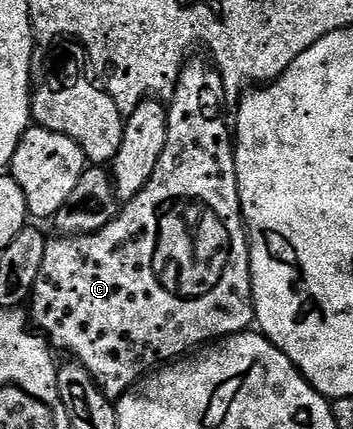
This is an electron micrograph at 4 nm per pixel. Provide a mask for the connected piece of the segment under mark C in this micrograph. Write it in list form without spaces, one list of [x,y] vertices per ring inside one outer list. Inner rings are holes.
[[[188,56],[184,61],[175,93],[169,98],[167,146],[161,159],[157,159],[157,171],[153,171],[149,183],[145,183],[141,195],[126,202],[120,208],[119,214],[105,227],[101,227],[101,231],[52,236],[47,242],[45,260],[41,263],[37,283],[31,292],[29,317],[34,328],[46,337],[56,350],[64,349],[65,352],[72,353],[75,356],[72,358],[78,364],[86,367],[93,375],[93,379],[105,396],[112,399],[122,397],[136,381],[146,377],[156,367],[174,362],[208,343],[214,343],[224,337],[231,337],[234,333],[248,332],[255,321],[255,300],[251,286],[251,242],[247,239],[247,226],[243,224],[243,212],[239,202],[233,129],[229,124],[229,117],[227,121],[226,111],[223,110],[223,100],[228,100],[229,94],[223,86],[223,76],[219,74],[214,64],[206,56],[203,56],[204,58],[195,56]]]

